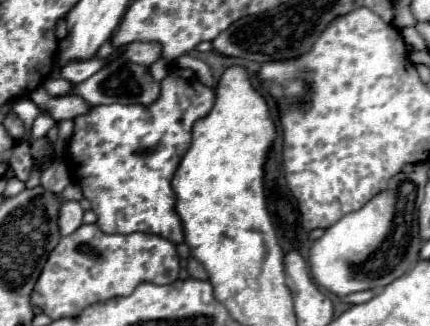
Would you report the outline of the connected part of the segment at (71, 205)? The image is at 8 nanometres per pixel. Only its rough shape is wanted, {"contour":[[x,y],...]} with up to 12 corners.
{"contour":[[63,202],[61,234],[73,234],[83,222],[79,202]]}

